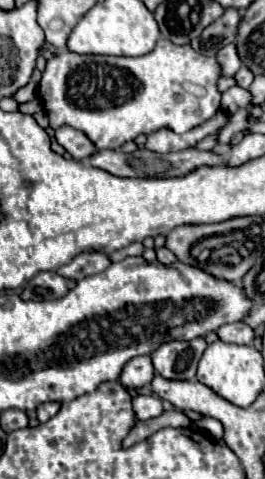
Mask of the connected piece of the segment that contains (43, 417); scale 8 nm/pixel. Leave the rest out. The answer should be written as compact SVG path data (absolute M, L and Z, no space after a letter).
M41 403L41 405L37 407L37 417L39 417L41 423L45 423L45 421L49 421L51 417L55 417L55 415L59 413L59 409L61 409L61 403Z

